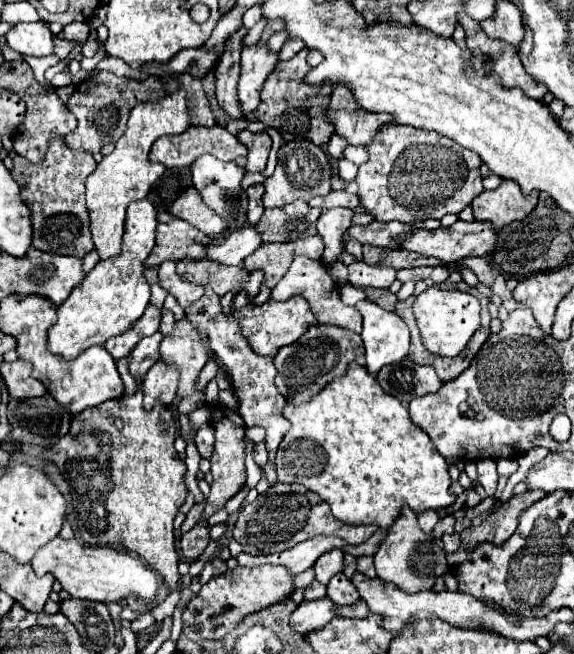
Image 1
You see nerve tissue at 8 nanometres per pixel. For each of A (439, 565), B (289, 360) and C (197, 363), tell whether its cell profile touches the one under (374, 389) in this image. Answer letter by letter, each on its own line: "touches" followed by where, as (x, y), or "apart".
A: touches (401, 512)
B: touches (312, 397)
C: apart

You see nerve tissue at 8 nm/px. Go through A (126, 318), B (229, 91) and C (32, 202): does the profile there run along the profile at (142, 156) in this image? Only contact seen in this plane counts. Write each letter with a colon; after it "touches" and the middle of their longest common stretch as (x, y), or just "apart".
A: touches (123, 230)
B: apart
C: touches (86, 207)

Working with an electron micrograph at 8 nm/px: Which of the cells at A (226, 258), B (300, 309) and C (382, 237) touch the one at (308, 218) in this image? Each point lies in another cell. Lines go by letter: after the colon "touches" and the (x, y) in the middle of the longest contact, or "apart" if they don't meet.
A: touches (257, 235)
B: apart
C: apart

